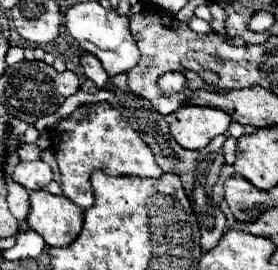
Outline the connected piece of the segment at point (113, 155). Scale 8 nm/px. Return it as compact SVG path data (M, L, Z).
M90 103L78 107L72 115L58 121L58 125L50 131L50 137L50 149L56 155L60 169L62 193L82 209L90 209L94 205L94 195L90 191L90 173L96 169L116 177L156 179L164 175L152 155L152 149L130 127L128 119L108 103Z

